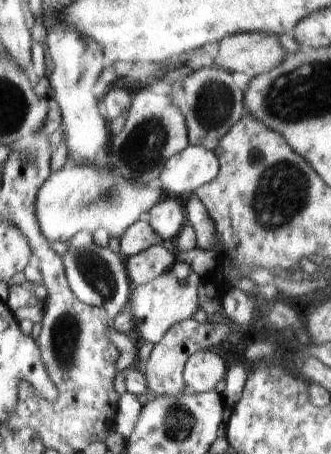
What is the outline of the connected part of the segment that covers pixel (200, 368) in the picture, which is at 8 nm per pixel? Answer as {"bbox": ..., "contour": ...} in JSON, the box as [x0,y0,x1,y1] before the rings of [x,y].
{"bbox":[183,350,227,393],"contour":[[[212,350],[194,353],[186,361],[183,370],[186,386],[195,393],[215,390],[220,379],[224,380],[224,375],[227,375],[224,363]]]}

